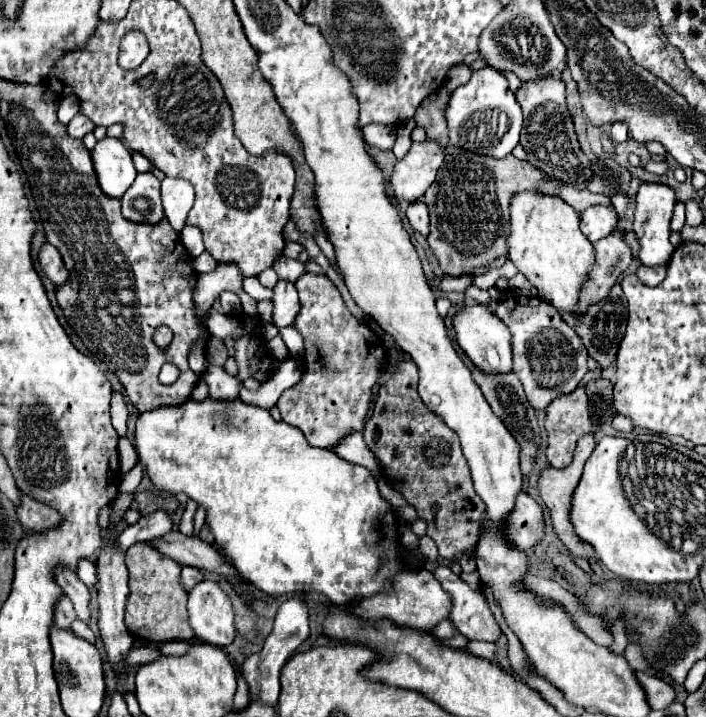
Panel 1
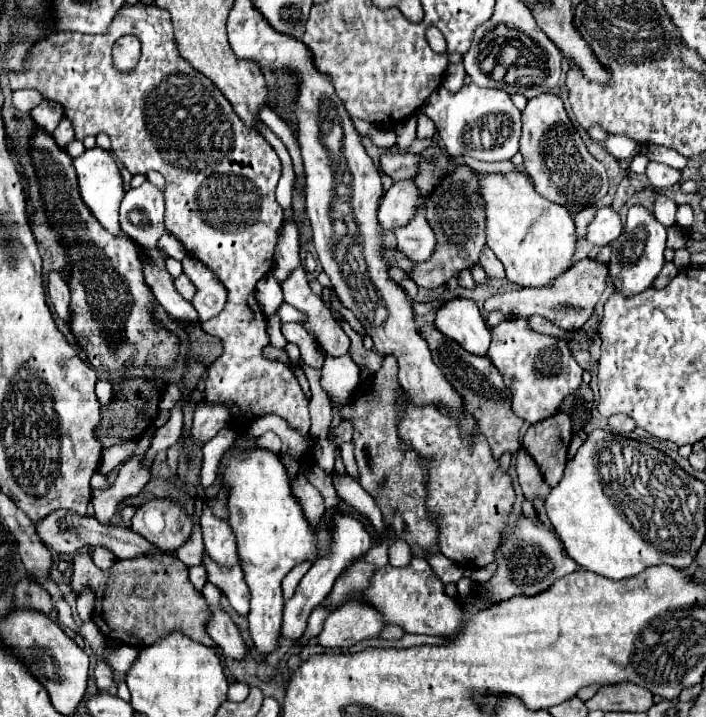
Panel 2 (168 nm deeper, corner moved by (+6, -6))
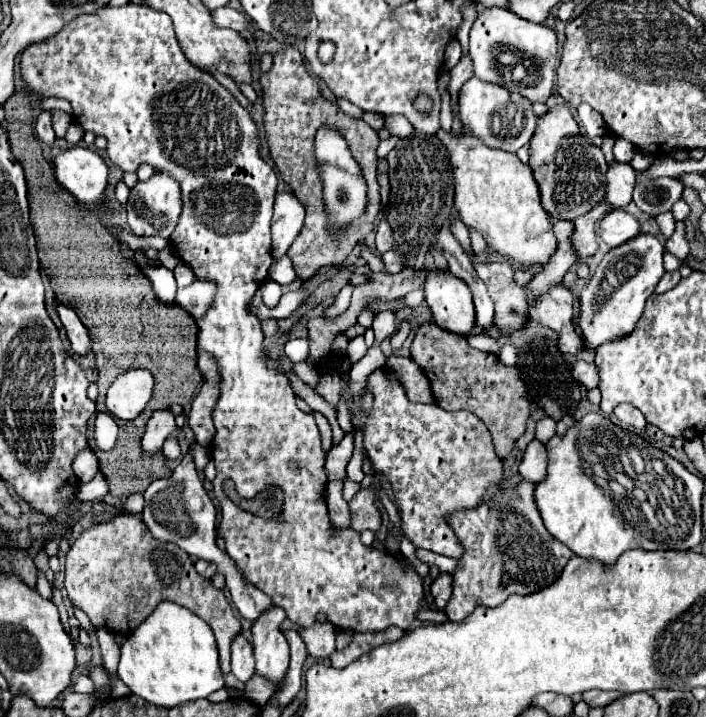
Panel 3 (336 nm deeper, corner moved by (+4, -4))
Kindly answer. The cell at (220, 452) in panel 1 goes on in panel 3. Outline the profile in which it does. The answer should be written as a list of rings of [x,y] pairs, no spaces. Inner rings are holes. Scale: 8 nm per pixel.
[[[271,607],[253,625],[253,649],[257,661],[255,669],[261,677],[275,685],[275,691],[281,689],[289,669],[289,643],[279,631],[279,625],[285,617],[287,615],[283,608]]]

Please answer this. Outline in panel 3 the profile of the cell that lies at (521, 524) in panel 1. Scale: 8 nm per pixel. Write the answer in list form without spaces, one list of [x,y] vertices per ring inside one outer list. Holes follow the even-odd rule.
[[[329,351],[317,365],[319,383],[315,387],[315,393],[321,395],[337,413],[339,399],[343,397],[347,401],[347,411],[351,417],[353,427],[363,427],[363,447],[373,463],[373,469],[391,485],[395,503],[399,507],[401,515],[401,529],[403,535],[421,549],[429,549],[433,553],[445,555],[445,557],[461,557],[461,543],[457,543],[457,537],[453,531],[449,531],[449,525],[445,523],[445,515],[457,511],[457,509],[471,509],[481,505],[483,493],[489,487],[495,487],[505,477],[503,463],[495,455],[493,441],[489,435],[489,429],[469,411],[443,411],[437,407],[437,403],[425,405],[425,403],[411,403],[405,395],[403,385],[393,377],[393,373],[387,373],[387,369],[375,369],[365,383],[365,389],[359,393],[359,401],[353,403],[353,393],[349,389],[349,369],[353,367],[353,361],[347,355],[337,355]],[[365,393],[373,395],[373,407],[365,413],[361,399]]]

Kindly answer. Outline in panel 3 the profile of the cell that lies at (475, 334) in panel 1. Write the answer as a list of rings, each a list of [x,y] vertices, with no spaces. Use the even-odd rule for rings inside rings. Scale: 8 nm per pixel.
[[[429,269],[425,279],[425,301],[433,311],[433,321],[451,333],[469,335],[475,325],[475,307],[467,283],[451,271]]]

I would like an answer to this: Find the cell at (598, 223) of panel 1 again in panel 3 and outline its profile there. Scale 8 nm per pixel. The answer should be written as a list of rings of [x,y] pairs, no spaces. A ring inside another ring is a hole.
[[[613,209],[599,223],[599,235],[609,247],[619,247],[619,245],[635,239],[639,233],[641,233],[639,221],[633,215],[629,215],[627,211]]]

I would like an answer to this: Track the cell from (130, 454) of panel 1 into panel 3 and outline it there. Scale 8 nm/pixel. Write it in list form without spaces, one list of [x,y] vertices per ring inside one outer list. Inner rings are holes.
[[[163,407],[151,413],[149,421],[147,421],[147,431],[143,435],[143,451],[153,455],[153,453],[161,453],[163,441],[175,431],[175,415],[171,413],[171,407]]]

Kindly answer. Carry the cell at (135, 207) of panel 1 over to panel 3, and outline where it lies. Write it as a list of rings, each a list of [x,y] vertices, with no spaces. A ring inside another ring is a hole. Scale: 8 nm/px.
[[[155,171],[147,181],[137,181],[137,185],[129,193],[125,207],[127,207],[129,227],[135,235],[139,237],[157,235],[157,237],[169,239],[181,215],[181,187],[171,175]]]

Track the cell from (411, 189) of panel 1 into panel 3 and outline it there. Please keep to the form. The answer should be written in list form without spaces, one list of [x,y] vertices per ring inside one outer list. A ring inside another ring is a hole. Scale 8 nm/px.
[[[385,215],[377,227],[377,237],[375,237],[375,247],[377,247],[377,253],[383,255],[387,253],[389,249],[393,249],[393,235],[389,235],[389,227],[385,223]]]

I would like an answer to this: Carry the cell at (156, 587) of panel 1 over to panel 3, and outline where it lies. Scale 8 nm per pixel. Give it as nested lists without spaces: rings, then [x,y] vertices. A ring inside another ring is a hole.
[[[117,515],[111,521],[85,529],[77,537],[77,541],[67,551],[67,559],[65,559],[65,589],[69,599],[87,613],[87,617],[95,627],[105,625],[109,631],[119,633],[123,637],[133,633],[133,629],[139,623],[143,623],[145,617],[151,613],[151,609],[161,601],[173,601],[181,607],[187,607],[189,611],[193,611],[195,615],[199,615],[203,621],[209,623],[217,639],[221,671],[223,675],[231,671],[231,641],[241,633],[241,623],[233,615],[227,597],[223,595],[223,591],[217,591],[209,579],[201,577],[195,571],[193,561],[181,547],[177,547],[175,543],[157,541],[137,515]]]

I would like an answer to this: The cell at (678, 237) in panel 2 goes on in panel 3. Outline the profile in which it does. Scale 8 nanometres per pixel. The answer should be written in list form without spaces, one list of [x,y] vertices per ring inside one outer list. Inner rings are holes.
[[[663,213],[661,217],[655,217],[655,221],[661,227],[661,233],[665,235],[665,239],[669,239],[673,235],[673,231],[675,231],[675,219],[673,219],[673,215],[671,213]]]

